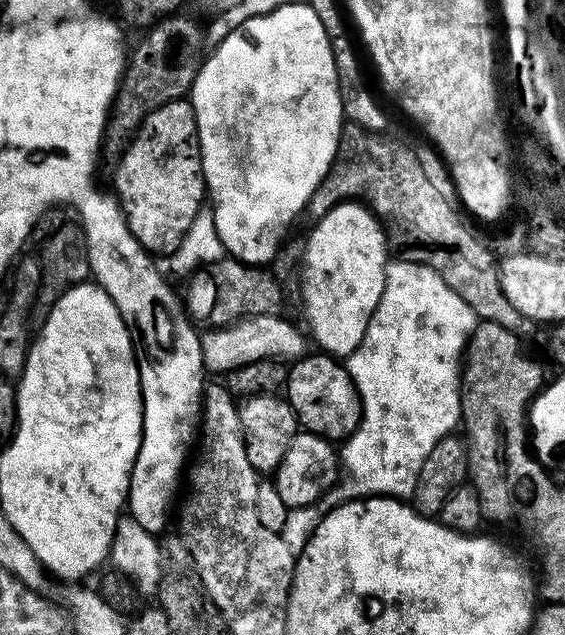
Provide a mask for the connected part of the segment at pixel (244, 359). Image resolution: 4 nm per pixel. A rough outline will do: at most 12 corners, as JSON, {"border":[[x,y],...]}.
{"border":[[254,314],[201,340],[206,367],[304,358],[306,335]]}

